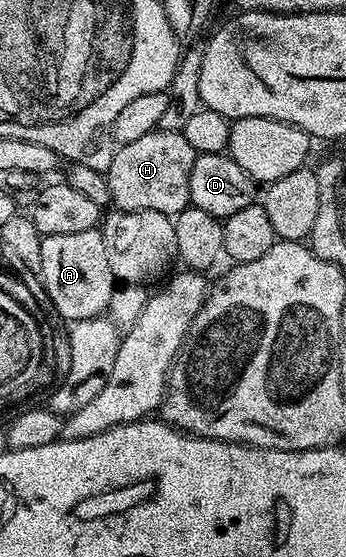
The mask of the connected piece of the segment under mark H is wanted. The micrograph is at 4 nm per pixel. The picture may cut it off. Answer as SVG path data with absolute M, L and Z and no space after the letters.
M160 128L147 132L147 136L135 140L132 144L117 146L107 171L113 206L118 211L145 210L176 216L188 210L191 196L191 172L197 153L187 144L181 132L167 132Z

